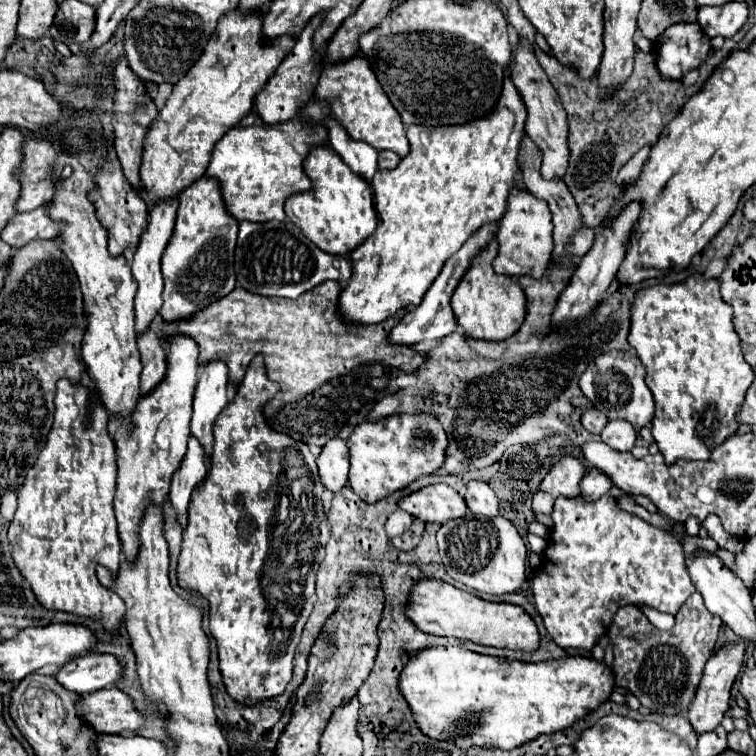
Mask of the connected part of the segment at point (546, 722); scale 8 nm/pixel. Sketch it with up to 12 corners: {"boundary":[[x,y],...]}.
{"boundary":[[427,647],[399,675],[419,731],[515,749],[605,703],[611,667]]}

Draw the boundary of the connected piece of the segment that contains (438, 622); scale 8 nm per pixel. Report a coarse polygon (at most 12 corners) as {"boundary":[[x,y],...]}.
{"boundary":[[421,579],[407,619],[429,635],[535,651],[519,605]]}

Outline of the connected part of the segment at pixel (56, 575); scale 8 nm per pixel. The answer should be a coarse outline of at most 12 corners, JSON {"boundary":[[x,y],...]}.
{"boundary":[[57,383],[7,537],[45,609],[117,635],[117,461],[103,405]]}

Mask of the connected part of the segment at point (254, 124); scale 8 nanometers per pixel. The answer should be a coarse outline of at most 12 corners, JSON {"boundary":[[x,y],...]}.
{"boundary":[[245,115],[213,147],[237,221],[283,221],[327,127]]}

